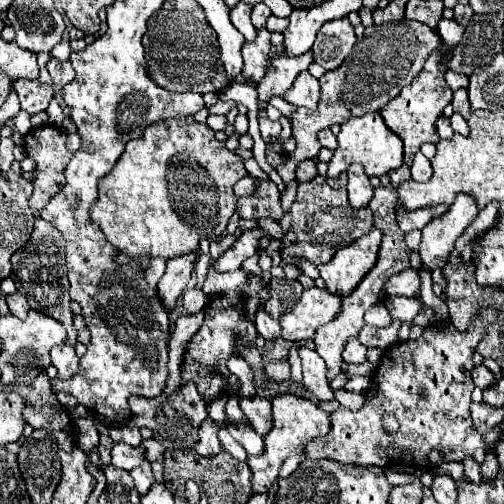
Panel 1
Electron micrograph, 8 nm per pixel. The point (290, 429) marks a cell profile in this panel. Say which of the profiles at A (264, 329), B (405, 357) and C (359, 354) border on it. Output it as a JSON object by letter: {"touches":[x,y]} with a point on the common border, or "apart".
{"A":"apart","B":{"touches":[319,436]},"C":"apart"}

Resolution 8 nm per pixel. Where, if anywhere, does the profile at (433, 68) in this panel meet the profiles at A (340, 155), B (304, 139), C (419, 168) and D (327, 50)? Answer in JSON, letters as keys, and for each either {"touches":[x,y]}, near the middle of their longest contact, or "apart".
{"A":{"touches":[397,136]},"B":{"touches":[414,78]},"C":{"touches":[412,162]},"D":"apart"}

